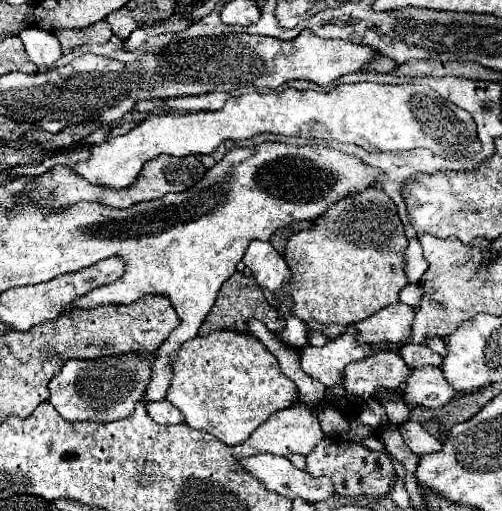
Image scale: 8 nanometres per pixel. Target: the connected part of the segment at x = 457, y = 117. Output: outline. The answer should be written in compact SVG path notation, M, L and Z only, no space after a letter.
M358 83L358 85L338 85L332 91L320 93L320 91L298 91L298 89L284 89L282 93L270 91L270 93L250 93L240 97L230 97L226 105L218 111L200 111L200 113L166 113L166 115L148 115L144 121L140 121L132 131L126 135L120 135L116 139L108 139L100 145L92 145L88 161L76 163L72 171L76 175L82 175L94 185L106 185L106 187L128 187L136 181L142 165L160 153L184 157L184 155L202 155L212 153L222 141L226 139L250 139L256 133L272 131L280 135L300 135L308 139L334 139L340 143L354 143L366 151L398 151L398 149L436 149L440 157L452 157L452 159L472 159L476 153L480 153L480 139L476 133L476 123L470 113L464 109L452 105L450 101L444 101L438 97L436 91L428 89L420 83L410 85L380 85L380 83Z

